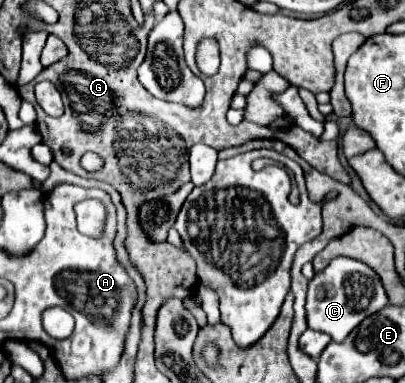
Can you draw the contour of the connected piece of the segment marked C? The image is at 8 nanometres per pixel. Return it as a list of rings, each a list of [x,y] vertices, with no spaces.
[[[336,257],[334,261],[330,261],[330,265],[322,271],[322,273],[316,273],[314,279],[310,281],[308,285],[308,299],[306,299],[306,319],[308,319],[308,327],[310,329],[316,329],[316,331],[324,331],[332,337],[332,341],[344,341],[348,337],[348,333],[362,321],[366,319],[368,315],[380,311],[382,307],[386,307],[388,303],[388,297],[382,289],[382,283],[378,279],[378,275],[368,267],[368,265],[362,265],[360,261],[354,261],[354,259],[348,259],[348,257]]]

